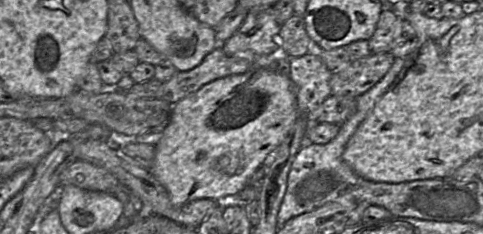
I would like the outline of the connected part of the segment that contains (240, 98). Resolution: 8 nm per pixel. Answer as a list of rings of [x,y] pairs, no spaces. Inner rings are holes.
[[[250,68],[243,74],[216,79],[172,105],[162,138],[155,145],[155,157],[149,171],[165,187],[174,206],[237,194],[267,156],[286,139],[297,116],[296,87],[290,76],[264,68]]]

